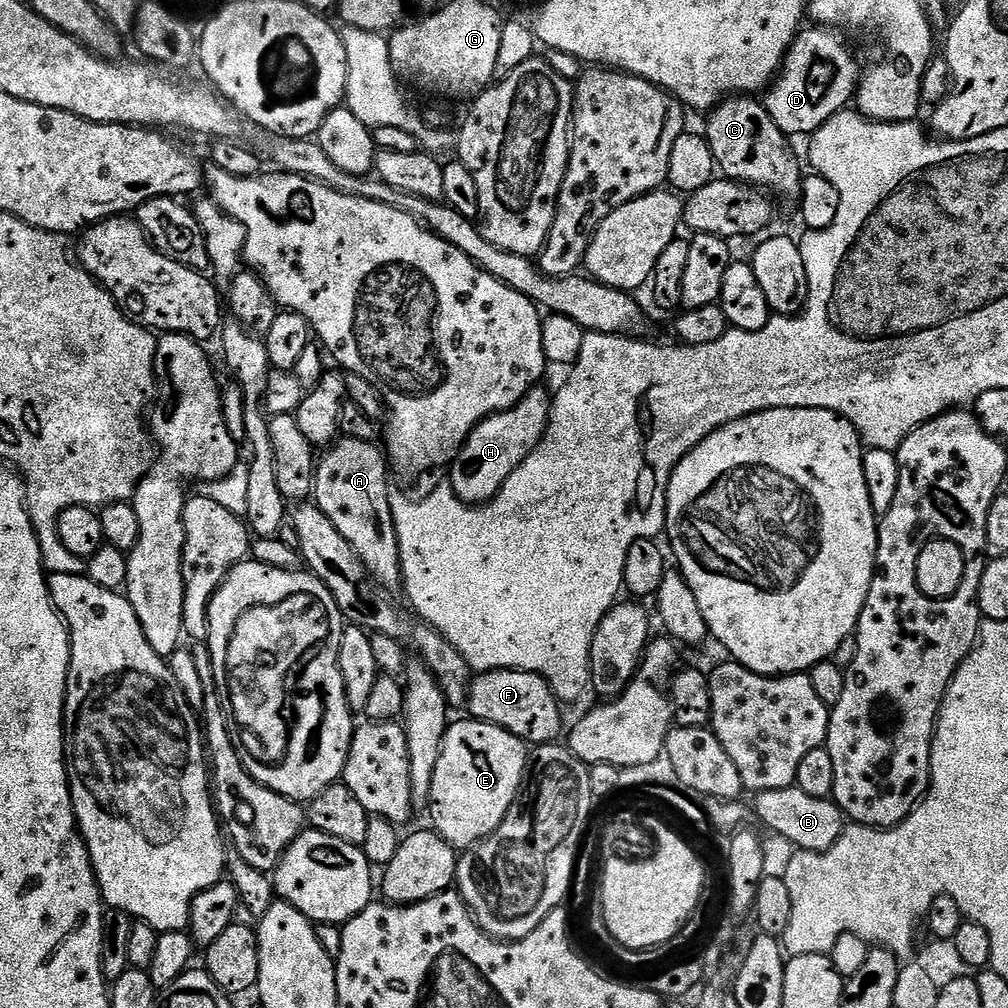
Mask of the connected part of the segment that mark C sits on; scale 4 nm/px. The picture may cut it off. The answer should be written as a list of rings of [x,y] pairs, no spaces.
[[[748,94],[729,96],[707,113],[708,145],[714,150],[716,167],[729,180],[750,184],[780,196],[799,197],[802,171],[789,137],[770,118],[759,99]]]

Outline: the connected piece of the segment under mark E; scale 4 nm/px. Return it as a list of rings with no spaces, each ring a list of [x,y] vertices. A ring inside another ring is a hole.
[[[465,718],[449,723],[434,766],[434,778],[428,795],[427,811],[432,812],[431,827],[457,850],[471,850],[486,839],[506,818],[510,806],[520,795],[530,767],[530,748],[527,743],[504,728],[482,720]]]

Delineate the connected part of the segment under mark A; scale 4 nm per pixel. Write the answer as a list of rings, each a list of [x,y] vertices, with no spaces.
[[[340,438],[327,449],[323,457],[319,457],[316,466],[316,487],[314,489],[314,502],[334,522],[338,534],[350,542],[354,554],[368,567],[368,572],[377,584],[385,589],[399,589],[402,584],[400,574],[400,555],[398,554],[398,534],[392,517],[392,496],[388,492],[388,476],[390,465],[385,453],[376,449],[375,443],[367,444],[361,440]]]

